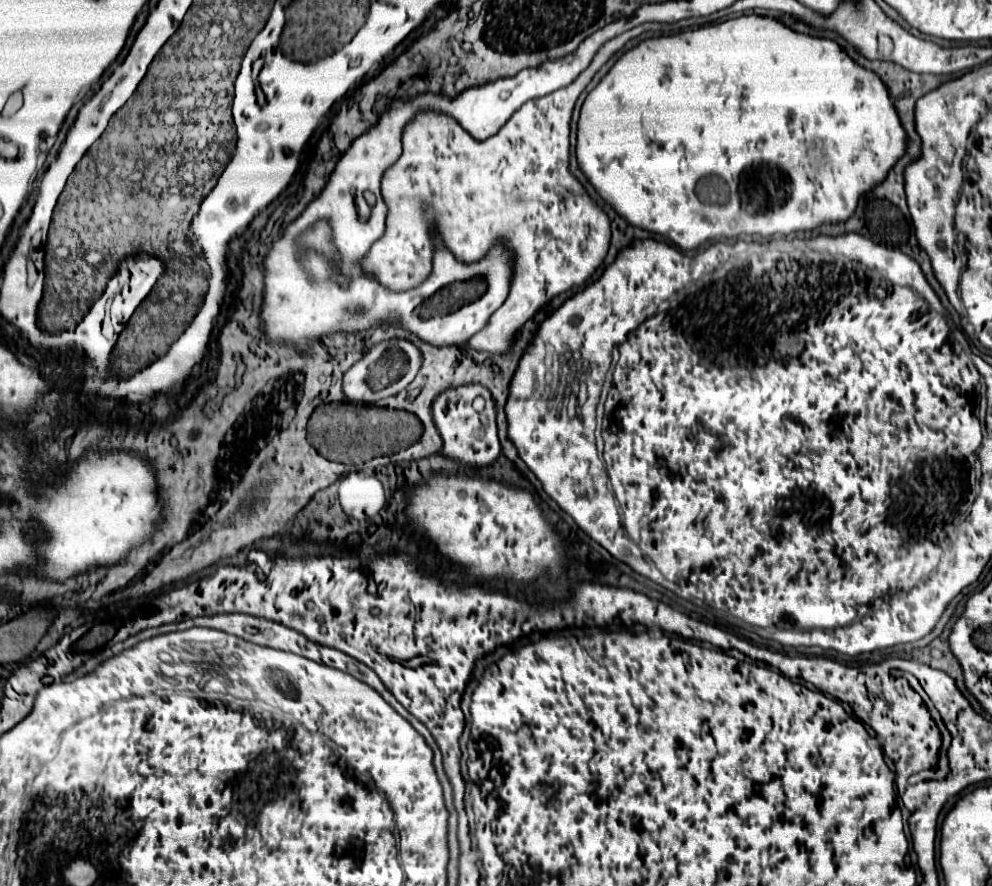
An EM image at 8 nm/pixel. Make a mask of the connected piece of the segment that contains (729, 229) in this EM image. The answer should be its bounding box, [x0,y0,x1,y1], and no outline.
[576,15,906,251]

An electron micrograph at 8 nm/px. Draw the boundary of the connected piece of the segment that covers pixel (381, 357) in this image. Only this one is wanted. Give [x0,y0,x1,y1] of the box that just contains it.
[344,337,422,403]

